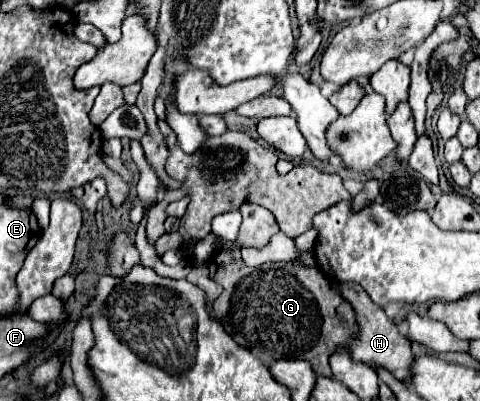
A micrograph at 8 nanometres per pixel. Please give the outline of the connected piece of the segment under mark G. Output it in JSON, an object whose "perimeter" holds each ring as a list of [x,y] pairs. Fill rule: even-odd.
{"perimeter":[[[233,243],[233,247],[217,249],[215,255],[209,257],[207,267],[211,271],[211,279],[223,287],[223,293],[213,303],[215,317],[223,325],[223,329],[233,337],[235,343],[249,349],[261,361],[271,363],[275,359],[305,359],[311,363],[317,375],[331,377],[329,355],[337,347],[347,347],[349,339],[353,339],[357,331],[353,307],[339,295],[337,289],[331,287],[331,281],[317,267],[299,267],[293,263],[267,263],[261,267],[247,267],[241,261],[241,243]]]}

